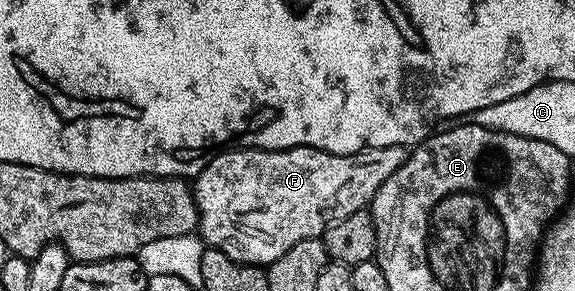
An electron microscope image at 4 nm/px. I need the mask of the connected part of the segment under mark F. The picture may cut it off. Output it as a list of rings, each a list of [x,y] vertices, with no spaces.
[[[401,144],[397,146],[385,146],[384,148],[366,148],[364,152],[354,152],[352,156],[338,156],[332,152],[322,152],[316,148],[277,148],[268,150],[266,148],[241,148],[235,146],[230,150],[220,151],[218,154],[212,155],[204,163],[203,169],[201,169],[198,176],[194,177],[193,180],[195,206],[199,211],[199,220],[197,223],[198,235],[201,237],[204,245],[221,250],[226,256],[238,260],[241,264],[269,266],[274,260],[281,258],[281,254],[285,254],[293,246],[297,246],[297,242],[322,237],[323,233],[341,218],[366,209],[369,201],[375,197],[375,191],[385,182],[385,178],[392,176],[403,165],[404,161],[407,160],[408,155],[408,149]]]

